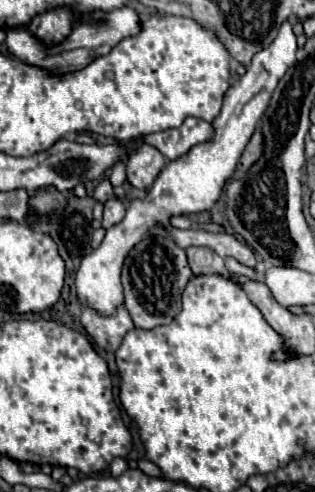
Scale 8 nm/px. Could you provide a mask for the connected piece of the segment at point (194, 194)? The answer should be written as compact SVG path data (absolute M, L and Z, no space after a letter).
M284 21L280 25L280 31L276 39L262 51L258 51L252 57L252 63L246 71L246 75L240 79L240 83L234 83L226 95L220 115L212 121L214 127L214 139L206 143L198 143L188 153L184 153L180 159L168 161L166 167L156 177L152 189L148 191L146 199L134 199L128 205L128 213L122 223L110 227L106 231L104 241L98 249L94 249L90 255L86 255L76 271L76 295L78 301L84 307L94 309L98 315L114 315L120 305L124 305L124 291L120 283L120 273L124 259L128 251L140 243L146 229L154 227L156 223L168 223L172 215L184 215L184 213L200 213L206 209L212 209L214 203L220 199L224 185L232 179L238 159L250 141L264 109L268 107L268 101L272 97L272 91L276 89L278 81L284 77L288 67L296 63L296 35L292 31L292 25Z

